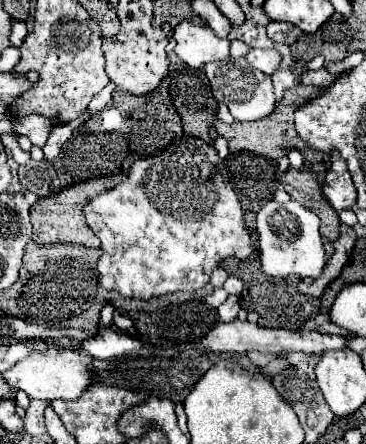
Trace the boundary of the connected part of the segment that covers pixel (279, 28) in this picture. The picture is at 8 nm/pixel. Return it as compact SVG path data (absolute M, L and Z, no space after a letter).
M269 22L267 36L275 42L281 42L281 44L293 44L301 36L301 30L297 30L289 22Z

